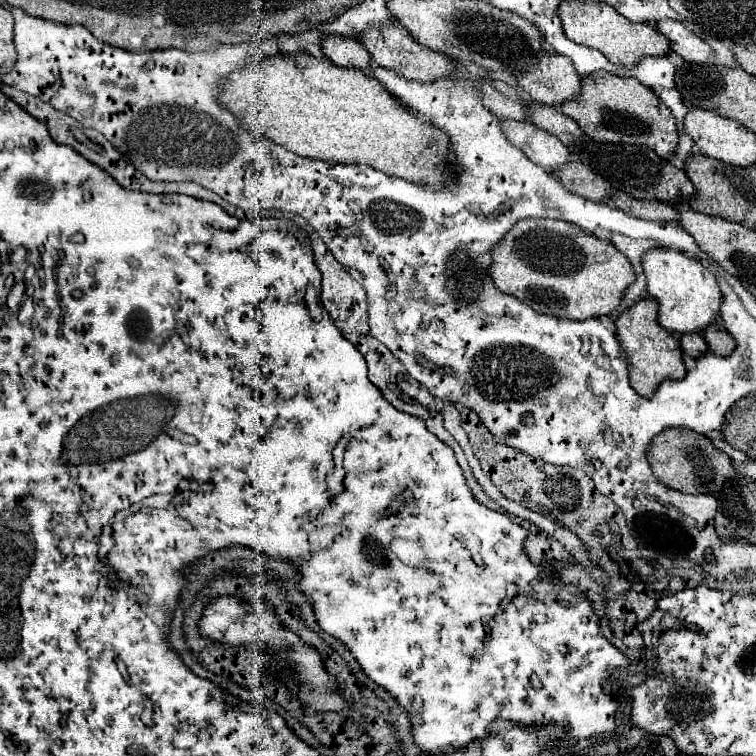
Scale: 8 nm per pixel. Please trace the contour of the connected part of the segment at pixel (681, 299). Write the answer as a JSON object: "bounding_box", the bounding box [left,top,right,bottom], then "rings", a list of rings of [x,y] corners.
{"bounding_box":[641,248,721,334],"rings":[[[655,248],[643,254],[641,264],[647,278],[647,290],[659,304],[657,322],[663,328],[675,334],[703,332],[717,318],[721,292],[715,276],[699,260],[689,258],[679,250]]]}

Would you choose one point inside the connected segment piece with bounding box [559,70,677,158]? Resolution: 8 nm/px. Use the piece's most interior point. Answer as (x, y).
(610, 108)

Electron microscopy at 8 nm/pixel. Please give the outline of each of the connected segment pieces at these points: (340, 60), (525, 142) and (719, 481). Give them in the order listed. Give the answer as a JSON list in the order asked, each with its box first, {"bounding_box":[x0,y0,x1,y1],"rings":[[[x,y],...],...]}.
[{"bounding_box":[321,34,371,68],"rings":[[[323,34],[321,50],[333,64],[339,66],[369,68],[371,64],[369,52],[355,38],[343,38],[341,34]]]},{"bounding_box":[501,120,569,170],"rings":[[[501,120],[501,130],[513,146],[519,146],[531,162],[543,166],[545,170],[553,170],[567,162],[569,150],[555,136],[543,132],[531,122],[503,122]]]},{"bounding_box":[647,428,735,494],"rings":[[[667,428],[657,434],[647,450],[653,474],[667,486],[685,494],[715,494],[727,478],[735,476],[731,458],[713,446],[713,442],[689,428]]]}]

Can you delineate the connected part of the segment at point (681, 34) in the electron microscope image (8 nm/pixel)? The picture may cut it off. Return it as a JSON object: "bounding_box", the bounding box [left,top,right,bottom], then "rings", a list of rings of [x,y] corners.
{"bounding_box":[655,20,711,64],"rings":[[[659,20],[655,22],[657,30],[671,42],[671,50],[677,52],[687,62],[705,64],[711,60],[711,48],[693,32],[689,32],[677,20]]]}

